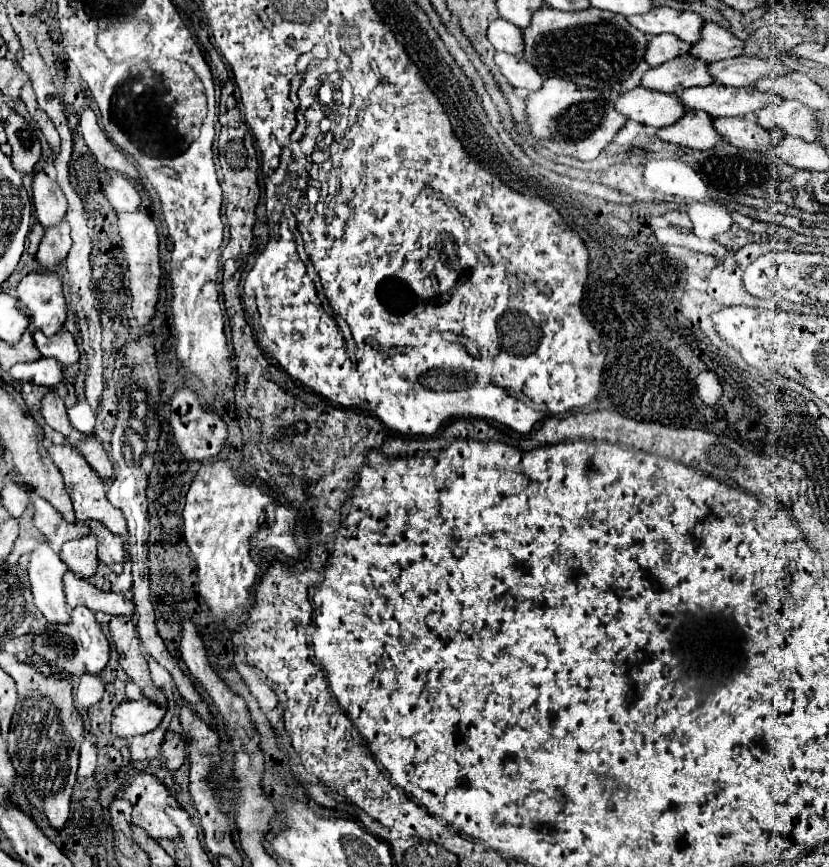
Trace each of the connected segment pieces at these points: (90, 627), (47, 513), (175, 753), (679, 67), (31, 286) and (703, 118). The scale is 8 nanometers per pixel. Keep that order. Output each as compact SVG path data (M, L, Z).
M79 606L71 612L73 622L67 626L49 626L47 638L37 636L35 638L35 656L31 656L31 662L49 664L51 670L57 674L79 678L79 674L101 674L109 660L109 642L105 634L101 632L99 622L95 620L95 612L91 612L87 606Z
M35 498L33 500L33 510L35 510L35 526L45 534L47 542L59 550L65 542L69 540L77 540L77 538L85 538L89 536L89 526L85 522L69 522L43 498Z
M169 730L167 742L163 744L163 760L169 770L177 770L187 758L187 740L179 734Z
M683 54L671 62L647 70L641 84L651 90L681 94L685 88L709 86L713 82L715 80L709 74L709 64L705 60L699 60L693 54Z
M29 272L17 286L17 298L29 310L31 328L41 328L43 334L53 336L67 320L67 290L55 272Z
M703 110L687 112L679 122L667 128L659 128L657 136L671 144L681 144L697 150L715 148L723 142L723 136L713 126L713 116L705 114Z

